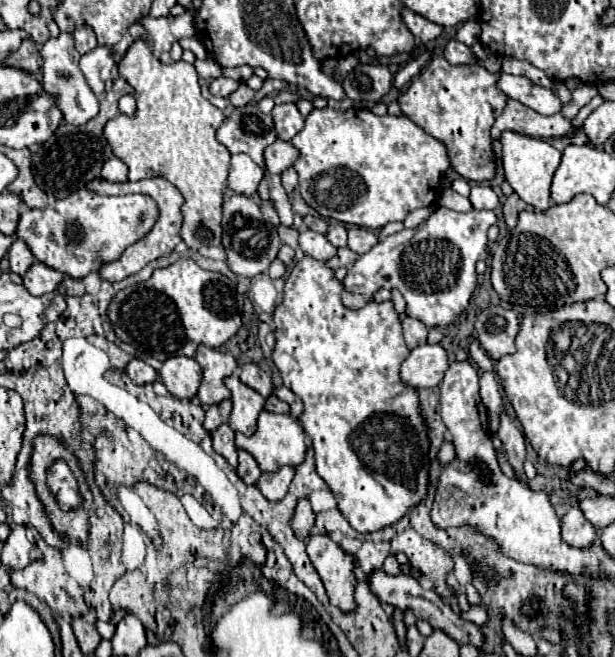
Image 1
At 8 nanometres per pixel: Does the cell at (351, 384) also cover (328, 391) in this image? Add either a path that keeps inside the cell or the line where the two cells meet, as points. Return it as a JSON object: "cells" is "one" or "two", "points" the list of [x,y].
{"cells":"one","points":[[340,390]]}

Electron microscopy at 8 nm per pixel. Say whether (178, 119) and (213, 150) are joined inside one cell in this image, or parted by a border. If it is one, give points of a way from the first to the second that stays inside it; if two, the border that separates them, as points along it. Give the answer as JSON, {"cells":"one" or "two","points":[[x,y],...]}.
{"cells":"one","points":[[186,145]]}

